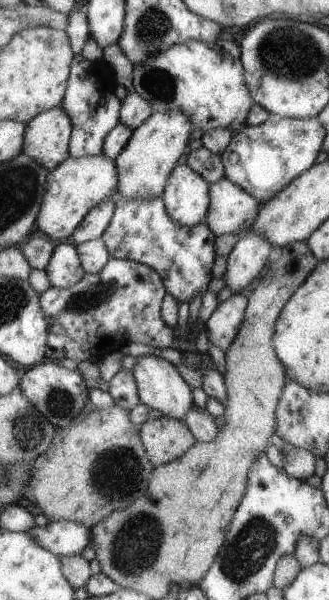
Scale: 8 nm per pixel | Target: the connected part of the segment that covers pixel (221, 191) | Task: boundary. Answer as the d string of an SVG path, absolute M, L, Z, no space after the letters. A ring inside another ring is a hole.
M224 176L210 185L210 205L204 222L216 237L240 237L257 218L259 204L252 194Z

